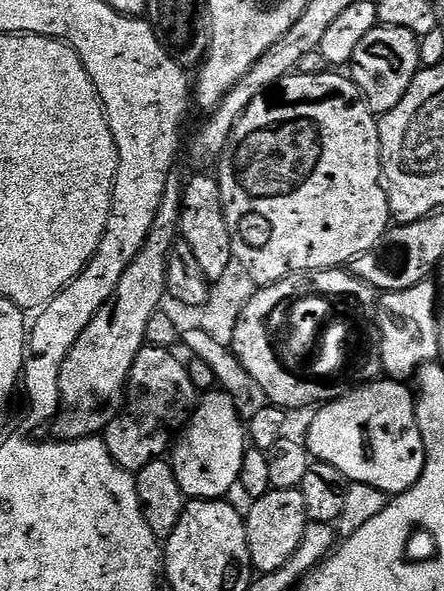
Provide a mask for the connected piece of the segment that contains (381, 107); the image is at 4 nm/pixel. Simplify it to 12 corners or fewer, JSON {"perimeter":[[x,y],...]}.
{"perimeter":[[377,24],[350,76],[373,115],[398,107],[421,68],[416,34]]}

